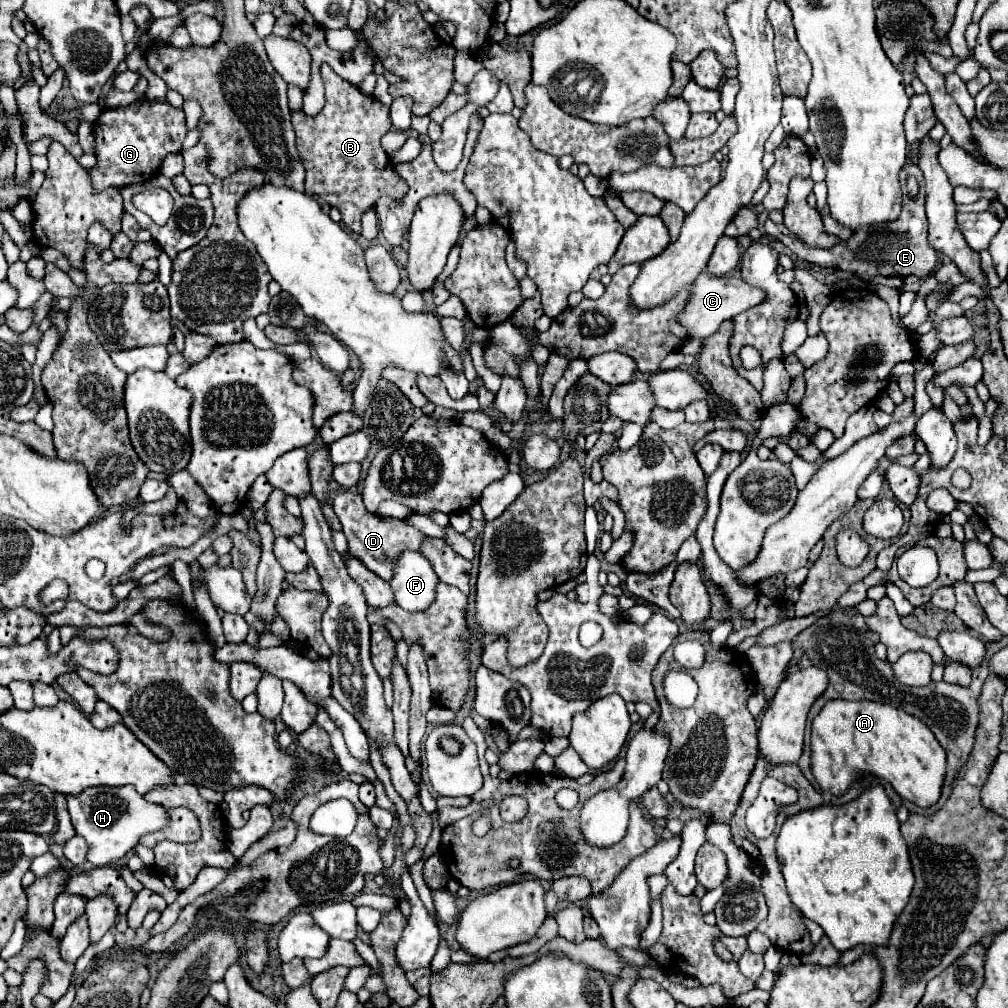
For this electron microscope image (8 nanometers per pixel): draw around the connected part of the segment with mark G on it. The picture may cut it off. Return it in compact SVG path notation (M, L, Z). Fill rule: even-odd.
M144 100L124 108L104 110L94 124L98 166L92 170L92 176L98 186L96 190L104 190L108 186L124 188L152 178L166 154L180 152L186 132L184 112L166 102Z

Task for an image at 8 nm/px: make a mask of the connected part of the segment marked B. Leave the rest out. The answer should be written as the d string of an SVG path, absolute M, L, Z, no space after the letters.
M322 64L320 72L322 72L324 86L326 86L326 104L320 110L320 114L308 116L302 110L292 110L292 126L294 126L294 132L296 132L296 148L298 148L298 154L300 154L300 162L304 164L304 170L306 170L306 192L318 194L330 206L336 206L342 214L342 222L350 230L360 232L360 216L366 210L374 208L378 196L388 194L392 198L400 198L406 192L404 180L400 180L400 176L396 176L396 172L390 164L390 158L386 156L386 152L380 146L380 138L392 128L390 120L388 120L390 108L380 104L372 96L362 94L358 86L342 80L328 64Z

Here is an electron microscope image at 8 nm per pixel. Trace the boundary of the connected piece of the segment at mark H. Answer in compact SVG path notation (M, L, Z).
M92 786L78 796L68 798L68 812L76 834L88 842L88 862L94 868L114 864L130 852L144 834L162 830L170 824L168 810L162 804L152 804L132 786Z

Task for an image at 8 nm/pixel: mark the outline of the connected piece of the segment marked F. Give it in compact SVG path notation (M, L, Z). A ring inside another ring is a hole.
M404 550L396 558L394 576L390 580L396 604L404 610L418 612L428 608L436 598L438 576L432 572L430 560L426 560L420 552Z

